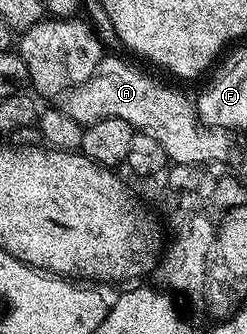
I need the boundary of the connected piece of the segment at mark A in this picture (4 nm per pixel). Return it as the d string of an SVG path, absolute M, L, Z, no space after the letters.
M110 53L98 63L93 76L84 81L79 87L72 87L69 91L62 92L60 96L60 109L72 117L72 121L81 123L95 123L104 117L120 117L120 121L128 121L138 131L147 131L160 145L164 145L164 153L171 164L189 163L193 165L205 165L209 159L226 159L230 155L231 132L219 127L206 127L198 119L198 108L195 100L190 99L182 91L177 91L174 87L169 87L166 83L161 83L158 79L153 79L150 75L145 75L138 67L133 67L130 63L125 63L120 56Z

